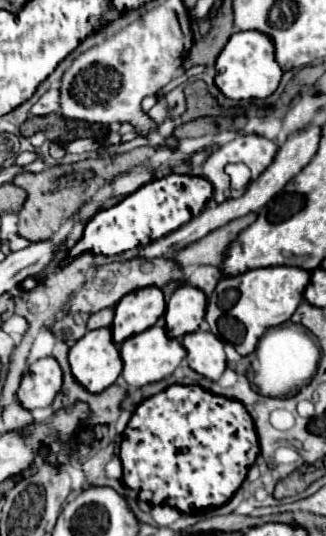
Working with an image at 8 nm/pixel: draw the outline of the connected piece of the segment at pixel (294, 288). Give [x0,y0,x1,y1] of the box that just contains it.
[206,267,310,357]

